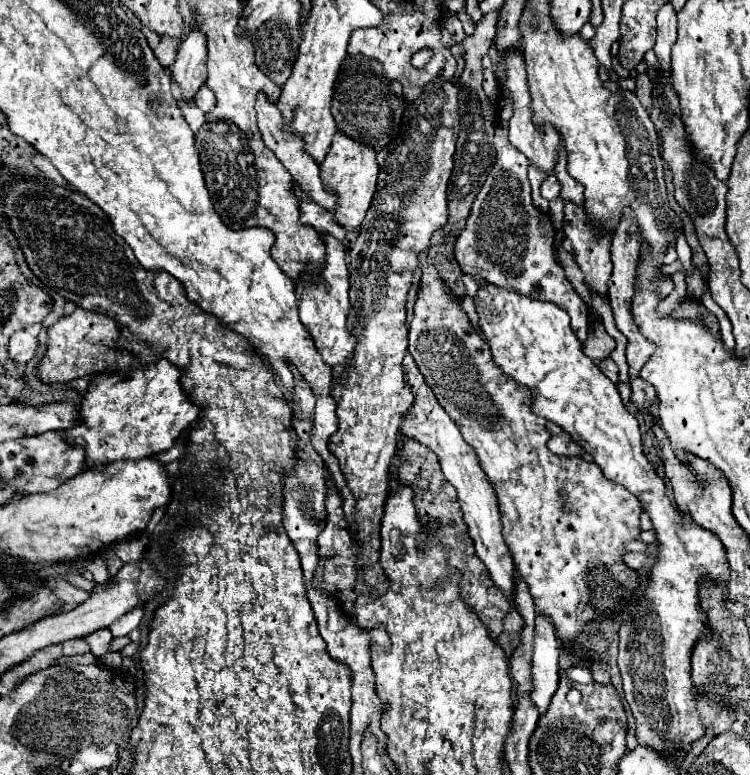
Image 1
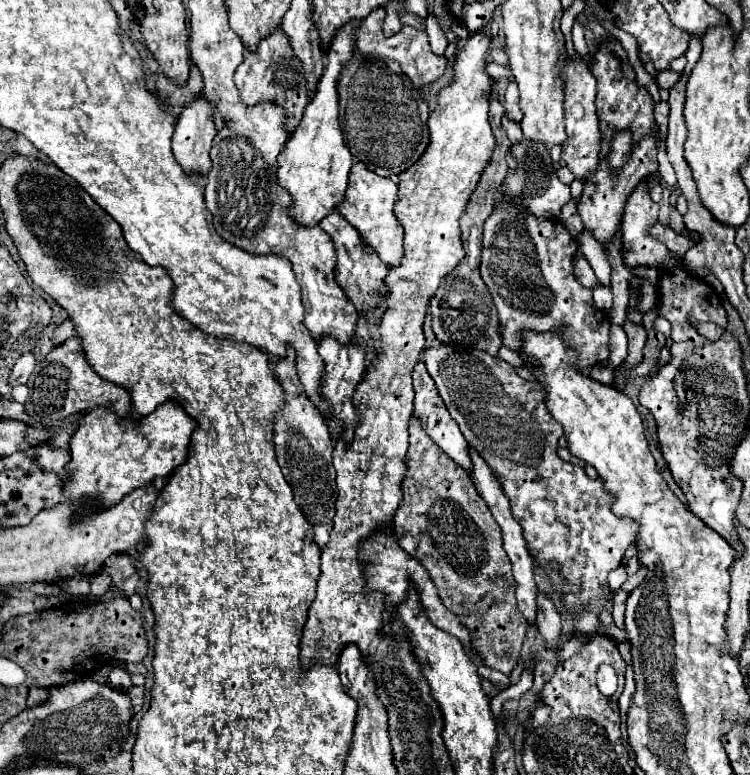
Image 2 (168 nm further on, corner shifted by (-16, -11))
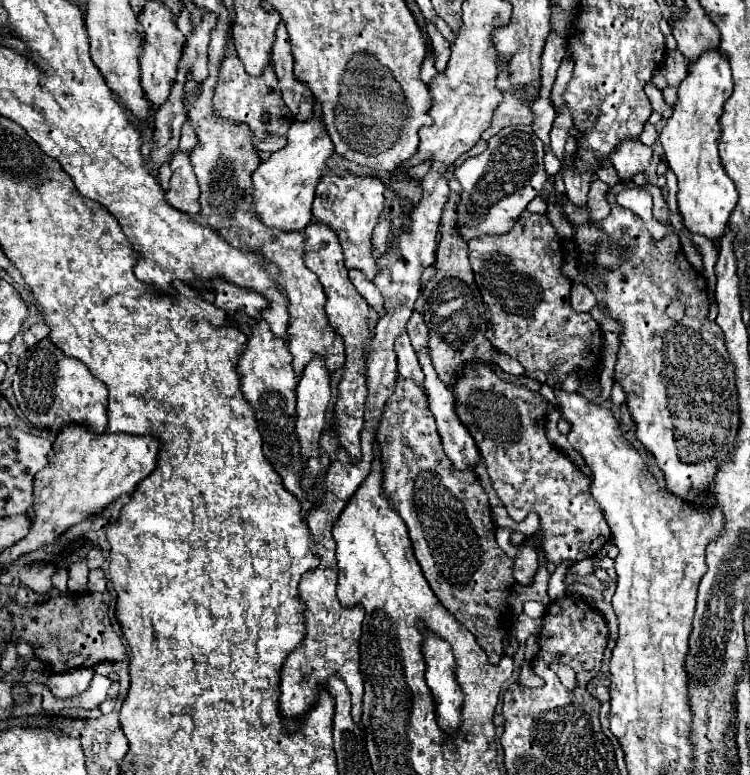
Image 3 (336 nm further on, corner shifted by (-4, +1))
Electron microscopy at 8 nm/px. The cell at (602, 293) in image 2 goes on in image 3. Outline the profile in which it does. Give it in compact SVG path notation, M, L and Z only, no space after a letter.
M574 284L570 302L578 312L590 312L590 308L596 304L596 296L592 294L592 290L588 290L588 286Z

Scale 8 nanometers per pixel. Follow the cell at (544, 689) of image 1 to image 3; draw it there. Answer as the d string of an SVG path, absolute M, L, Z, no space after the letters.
M530 544L518 548L518 556L514 562L514 578L522 586L530 586L538 572L538 554Z

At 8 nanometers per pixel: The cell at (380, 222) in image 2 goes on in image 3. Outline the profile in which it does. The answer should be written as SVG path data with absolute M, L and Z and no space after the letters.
M328 170L316 188L316 200L314 200L314 218L326 222L336 232L344 252L346 268L358 268L370 280L378 274L378 262L374 258L374 246L372 246L372 232L386 210L384 190L386 186L376 176L356 176L352 172L344 172L340 176L334 170Z

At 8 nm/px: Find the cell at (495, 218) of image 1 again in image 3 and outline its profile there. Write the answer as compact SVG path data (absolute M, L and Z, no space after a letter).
M524 212L508 230L508 234L484 234L484 238L472 238L470 246L470 264L476 276L476 284L480 288L482 300L486 304L488 332L486 338L494 348L516 358L526 370L542 370L552 372L554 380L564 380L570 370L578 368L580 374L586 376L600 362L602 354L602 332L598 322L584 312L576 312L570 306L570 290L572 282L562 274L564 252L562 240L558 238L554 226L550 224L546 214Z

